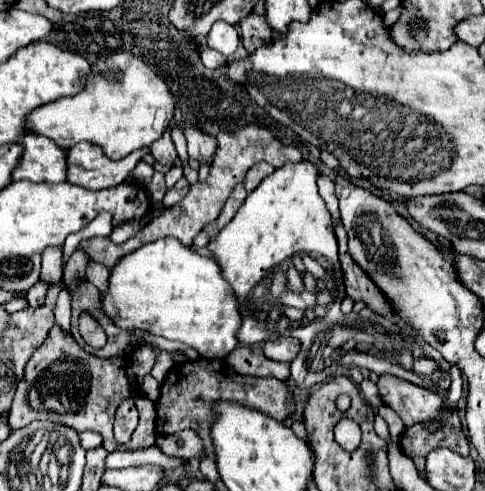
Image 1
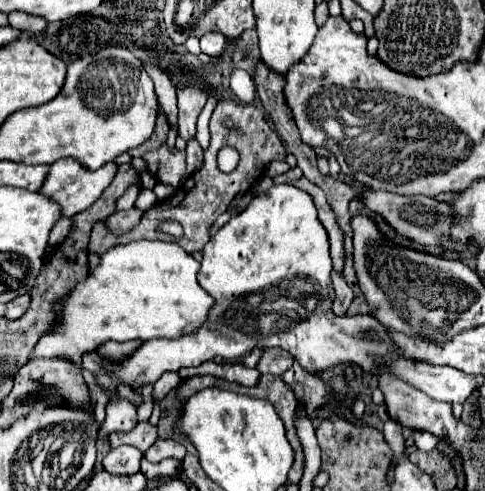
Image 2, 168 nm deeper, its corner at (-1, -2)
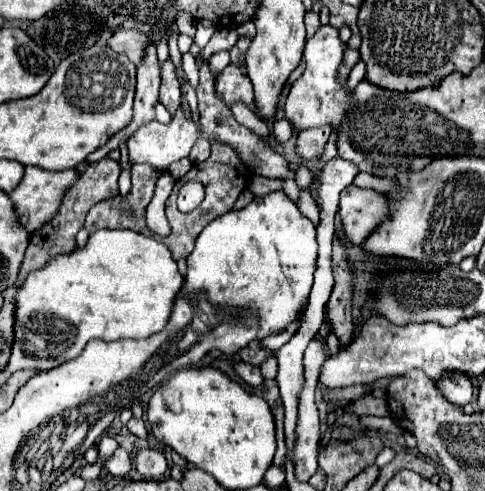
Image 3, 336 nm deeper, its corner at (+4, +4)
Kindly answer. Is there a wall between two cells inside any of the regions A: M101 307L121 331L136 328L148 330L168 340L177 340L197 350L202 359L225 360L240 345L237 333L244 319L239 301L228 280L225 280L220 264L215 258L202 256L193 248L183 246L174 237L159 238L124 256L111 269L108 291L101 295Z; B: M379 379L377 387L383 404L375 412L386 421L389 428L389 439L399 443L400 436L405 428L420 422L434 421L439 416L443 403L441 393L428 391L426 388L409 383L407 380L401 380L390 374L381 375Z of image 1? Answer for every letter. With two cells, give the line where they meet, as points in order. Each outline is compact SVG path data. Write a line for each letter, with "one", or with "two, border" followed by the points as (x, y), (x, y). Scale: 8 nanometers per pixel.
A: one
B: two, border (383, 404), (385, 403), (389, 406), (407, 426)

